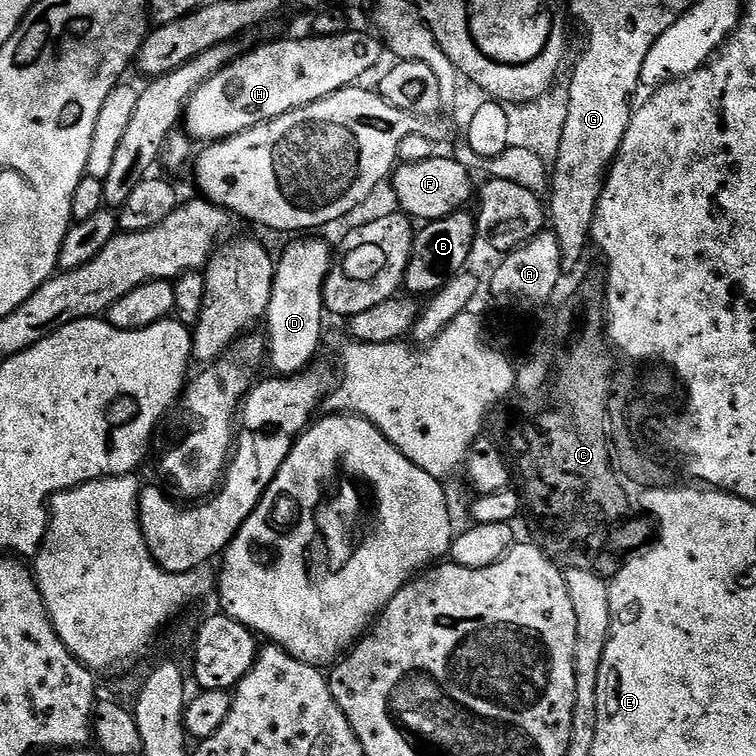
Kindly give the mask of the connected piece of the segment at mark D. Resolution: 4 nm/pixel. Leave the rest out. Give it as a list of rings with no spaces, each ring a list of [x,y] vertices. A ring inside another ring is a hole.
[[[296,238],[276,260],[274,286],[270,290],[270,306],[266,317],[266,360],[272,363],[272,372],[292,376],[303,372],[317,359],[320,335],[324,332],[324,282],[332,269],[333,249],[324,240]]]

